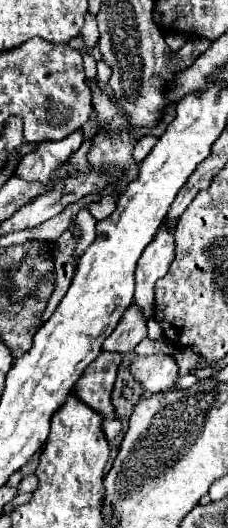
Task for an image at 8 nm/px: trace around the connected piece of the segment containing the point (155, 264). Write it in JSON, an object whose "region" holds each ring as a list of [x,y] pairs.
{"region":[[[163,225],[155,239],[147,245],[147,251],[143,251],[139,259],[139,267],[135,271],[135,299],[133,303],[139,307],[139,311],[149,319],[155,313],[155,299],[153,299],[153,287],[157,279],[165,277],[169,271],[169,265],[175,257],[175,239],[173,233]]]}

